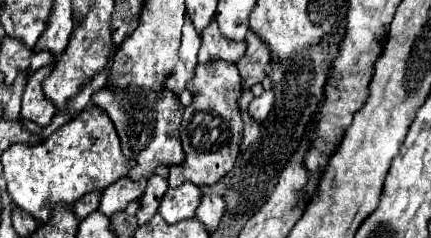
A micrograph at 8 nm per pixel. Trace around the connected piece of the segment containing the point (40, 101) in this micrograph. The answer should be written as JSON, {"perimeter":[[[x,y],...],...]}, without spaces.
{"perimeter":[[[45,65],[43,69],[37,69],[25,85],[23,91],[23,105],[21,105],[21,117],[27,121],[33,121],[41,127],[47,127],[51,123],[51,117],[55,115],[55,105],[43,95],[41,81],[51,73],[53,65]]]}

